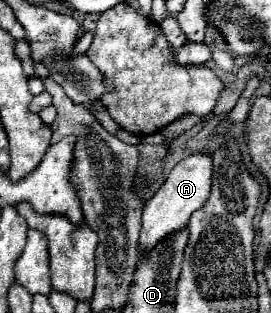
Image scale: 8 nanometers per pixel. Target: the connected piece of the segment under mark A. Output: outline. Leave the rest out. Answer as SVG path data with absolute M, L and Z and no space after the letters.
M203 149L201 153L187 155L183 161L179 161L171 169L169 177L159 187L159 191L145 203L143 227L141 227L141 235L139 235L139 249L149 251L159 241L163 241L167 235L185 227L189 223L191 213L205 205L205 201L211 193L211 183L213 183L213 161L211 161L211 153L207 149Z

